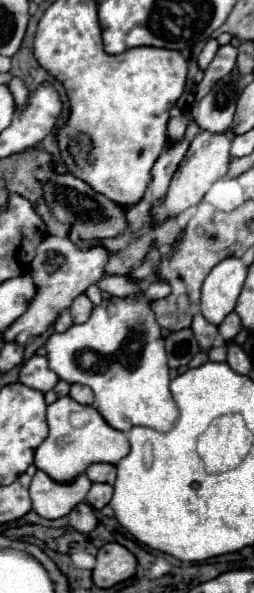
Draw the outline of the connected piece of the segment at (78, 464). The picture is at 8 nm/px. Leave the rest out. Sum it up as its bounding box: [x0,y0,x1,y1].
[34,396,130,482]

